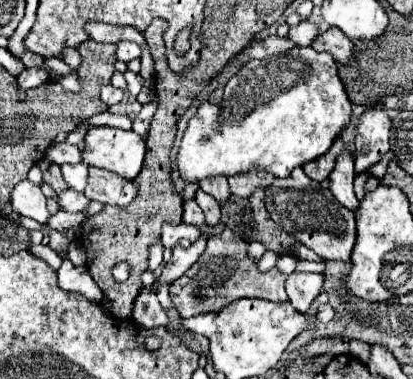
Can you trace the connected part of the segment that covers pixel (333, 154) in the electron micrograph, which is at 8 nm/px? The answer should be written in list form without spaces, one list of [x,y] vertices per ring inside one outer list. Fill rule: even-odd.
[[[337,136],[335,142],[333,142],[333,146],[331,146],[323,156],[307,162],[307,164],[303,166],[303,170],[309,174],[309,178],[313,178],[313,180],[317,180],[317,182],[323,182],[325,178],[329,178],[331,170],[335,168],[335,158],[337,158],[337,154],[339,154],[341,150],[343,150],[343,140]]]

